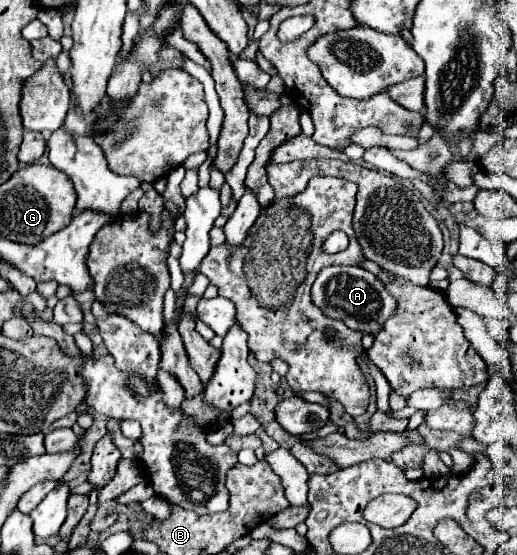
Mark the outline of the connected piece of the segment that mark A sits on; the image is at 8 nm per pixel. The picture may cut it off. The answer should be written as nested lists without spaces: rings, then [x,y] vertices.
[[[328,266],[322,268],[310,288],[312,302],[330,318],[342,320],[350,330],[362,334],[376,334],[382,330],[384,322],[396,314],[396,298],[386,290],[386,286],[370,272],[358,266]]]

